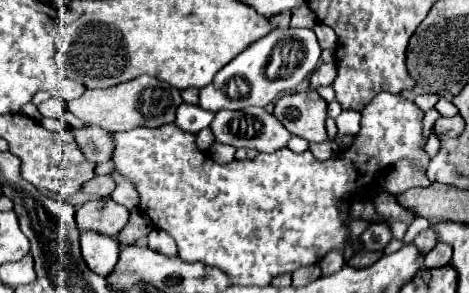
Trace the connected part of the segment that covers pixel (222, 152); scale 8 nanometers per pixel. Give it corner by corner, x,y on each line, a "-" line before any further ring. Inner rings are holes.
214,142
212,148
208,150
208,154
210,154
212,158
216,158
216,162
220,162
220,164
230,162
230,160
234,158
234,152
236,152
234,146
226,146
226,144
220,144
220,142

